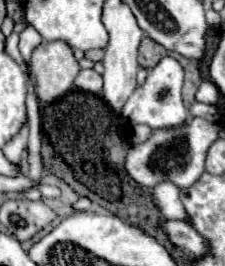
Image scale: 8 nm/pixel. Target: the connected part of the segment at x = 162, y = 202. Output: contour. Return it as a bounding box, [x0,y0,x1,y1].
[154,182,190,224]

